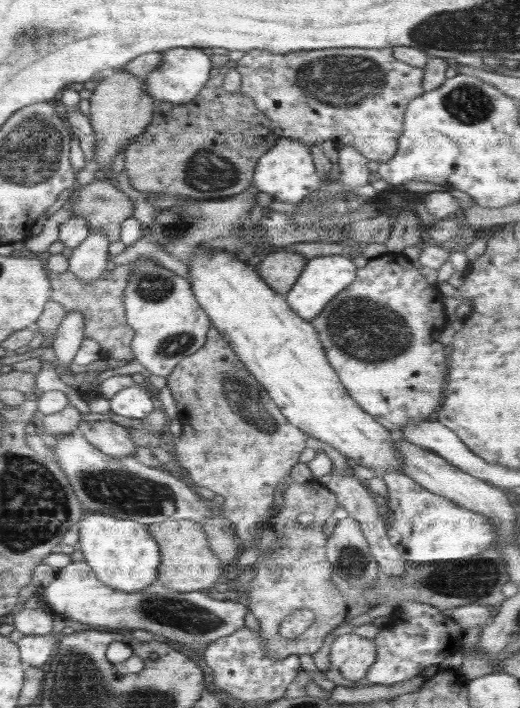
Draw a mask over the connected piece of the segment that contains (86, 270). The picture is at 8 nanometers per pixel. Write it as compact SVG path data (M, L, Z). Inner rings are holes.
M102 229L90 232L88 237L70 254L68 270L82 284L96 282L98 276L107 270L109 265L108 246L110 242L106 239L106 233Z

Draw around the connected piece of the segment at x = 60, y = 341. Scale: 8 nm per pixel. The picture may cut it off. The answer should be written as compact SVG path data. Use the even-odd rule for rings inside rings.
M70 311L58 325L56 338L53 340L53 349L56 358L60 361L63 372L70 371L69 364L77 351L82 347L84 338L84 315L82 311Z

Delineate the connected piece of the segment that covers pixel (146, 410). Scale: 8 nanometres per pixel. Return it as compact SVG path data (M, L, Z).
M138 386L118 391L109 400L111 411L126 418L144 418L157 406L151 395Z

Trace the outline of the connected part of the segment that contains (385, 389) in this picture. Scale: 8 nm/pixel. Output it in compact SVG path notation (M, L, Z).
M386 252L380 257L361 261L358 265L354 282L352 282L350 286L346 286L346 288L336 294L336 296L333 296L330 302L326 302L326 305L322 308L322 312L318 314L316 318L310 320L310 323L312 323L312 326L314 326L318 333L318 338L324 348L325 356L330 366L336 371L340 382L342 382L344 388L346 388L346 392L354 398L356 404L360 406L366 414L374 416L374 420L376 420L378 424L381 424L384 428L388 428L388 430L397 434L400 433L400 428L402 428L404 424L410 424L410 422L418 424L418 422L428 420L430 414L434 414L443 402L443 391L445 390L447 382L446 376L448 376L448 355L445 338L447 334L447 322L449 320L449 316L445 313L444 299L445 296L441 293L438 286L429 284L426 281L424 272L414 267L404 253Z

